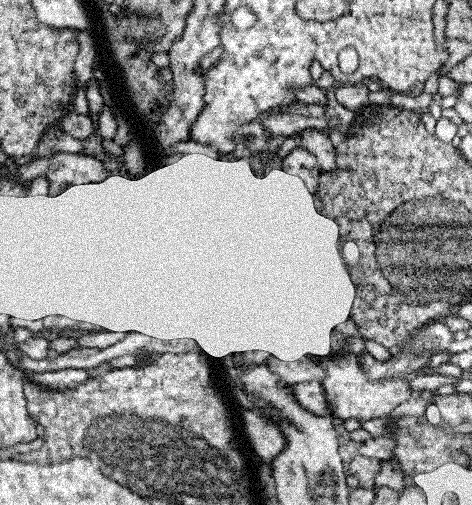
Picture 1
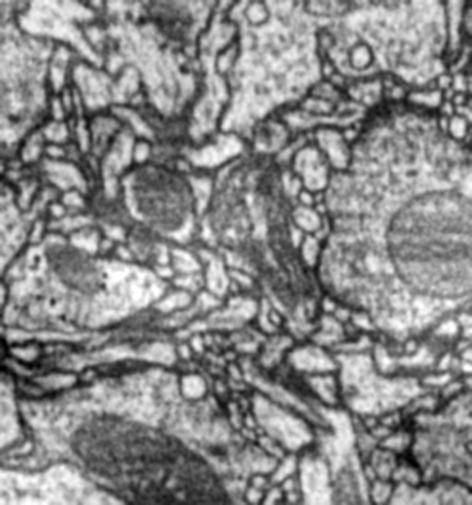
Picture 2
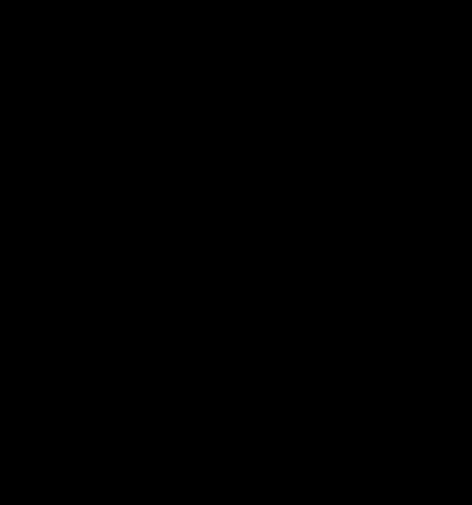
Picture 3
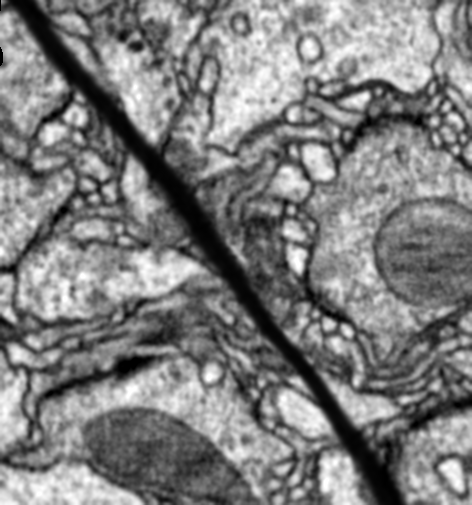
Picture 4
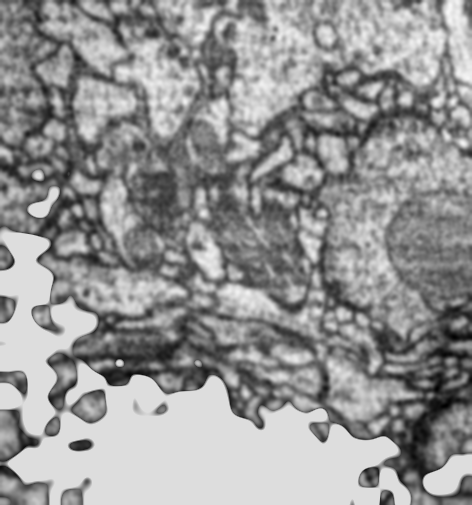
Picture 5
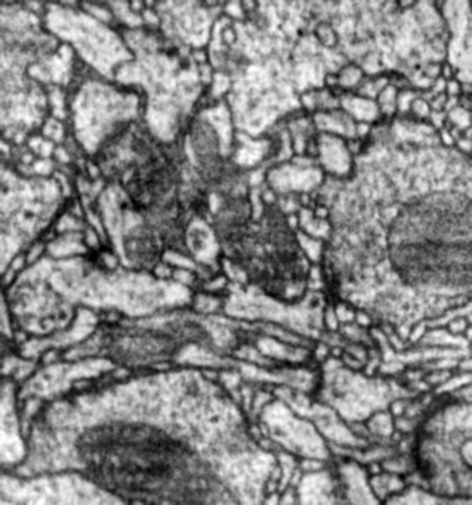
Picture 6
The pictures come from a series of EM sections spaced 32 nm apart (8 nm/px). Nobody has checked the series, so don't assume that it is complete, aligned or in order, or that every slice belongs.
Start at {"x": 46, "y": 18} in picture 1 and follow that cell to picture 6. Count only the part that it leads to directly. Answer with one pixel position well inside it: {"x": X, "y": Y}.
{"x": 98, "y": 45}

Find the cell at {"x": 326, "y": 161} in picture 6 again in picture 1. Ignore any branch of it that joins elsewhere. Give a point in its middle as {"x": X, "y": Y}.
{"x": 317, "y": 142}

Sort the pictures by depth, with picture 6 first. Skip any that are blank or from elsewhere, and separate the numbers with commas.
6, 5, 4, 2, 1

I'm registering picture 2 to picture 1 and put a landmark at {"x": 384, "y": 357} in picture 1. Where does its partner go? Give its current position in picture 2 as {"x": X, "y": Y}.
{"x": 400, "y": 351}

